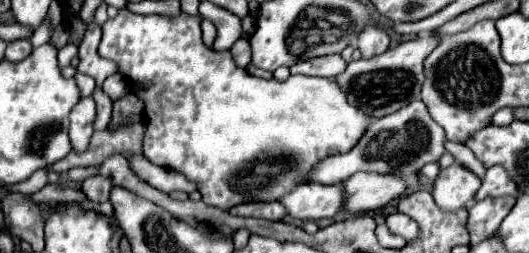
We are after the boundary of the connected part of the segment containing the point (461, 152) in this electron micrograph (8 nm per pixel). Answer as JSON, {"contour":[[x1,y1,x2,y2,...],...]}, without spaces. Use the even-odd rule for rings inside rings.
{"contour":[[447,140,447,142,445,142,445,148,447,148,447,152,451,152,451,154,455,156,455,162,457,162,457,164,469,168,469,170,475,172,479,178,485,176,485,166,473,156,473,152,471,152,465,144,457,144,457,142,449,142,449,140]]}

